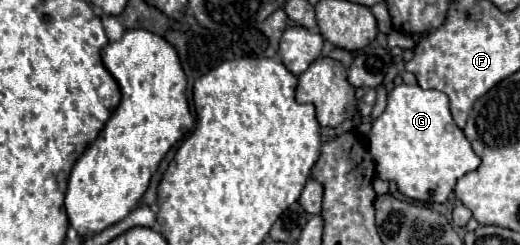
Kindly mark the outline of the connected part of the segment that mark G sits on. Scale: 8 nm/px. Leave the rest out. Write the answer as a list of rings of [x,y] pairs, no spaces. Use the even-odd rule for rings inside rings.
[[[407,84],[395,86],[389,92],[385,112],[377,120],[373,120],[369,134],[369,150],[375,158],[377,178],[397,182],[401,194],[421,202],[445,202],[451,190],[455,188],[457,178],[461,178],[471,170],[477,170],[481,162],[477,154],[471,150],[471,144],[467,142],[465,134],[453,124],[449,112],[449,98],[439,90],[423,90],[419,86],[407,86]]]

